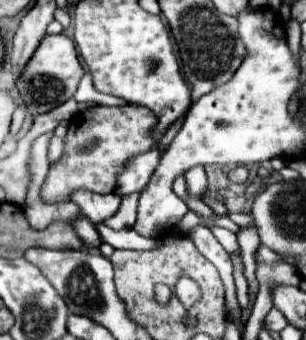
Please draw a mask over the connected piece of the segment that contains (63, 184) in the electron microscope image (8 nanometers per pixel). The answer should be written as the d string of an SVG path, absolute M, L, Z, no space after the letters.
M133 104L125 106L89 106L79 110L71 120L65 136L65 148L61 158L51 164L49 174L43 182L43 200L63 202L69 200L73 190L85 188L97 194L111 194L115 188L115 178L123 164L149 150L153 138L149 130L155 126L155 116L147 108Z

